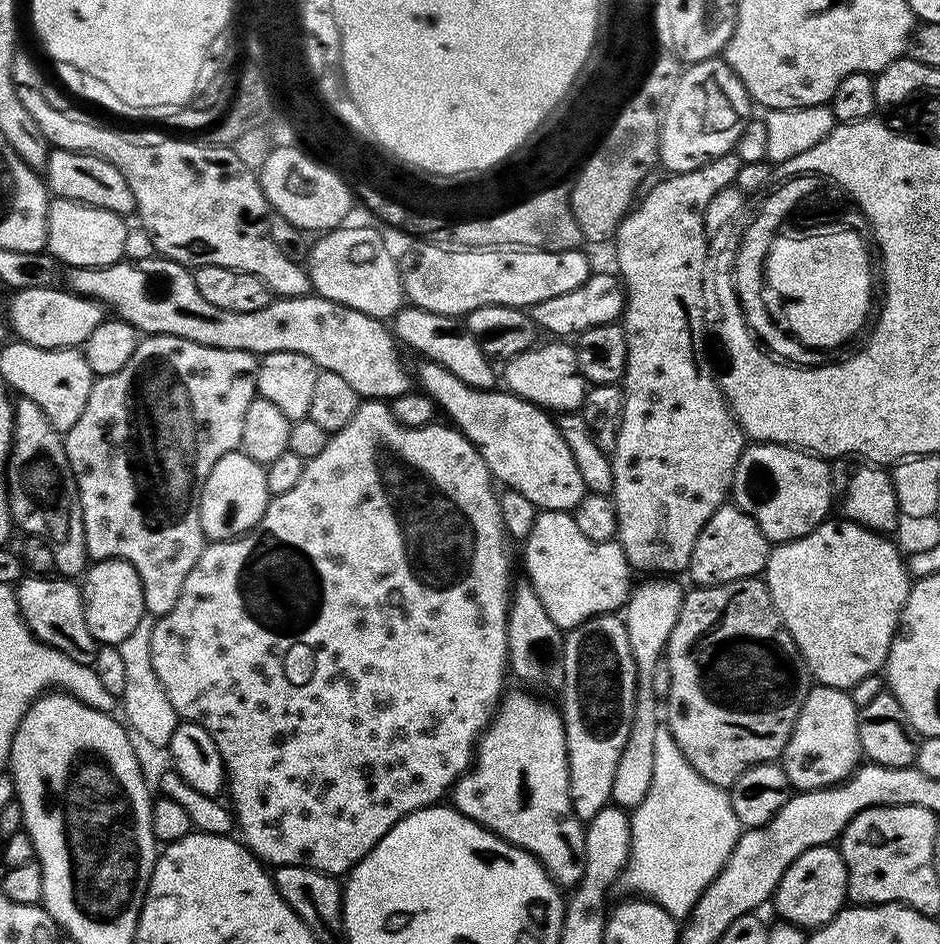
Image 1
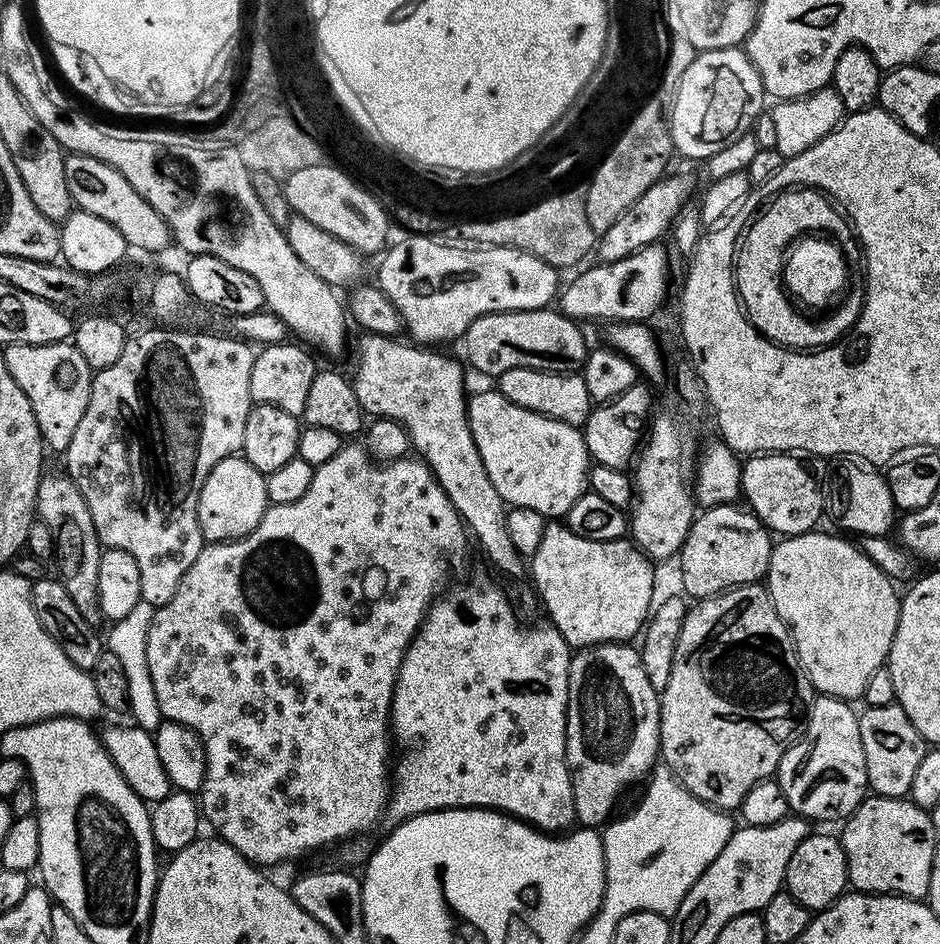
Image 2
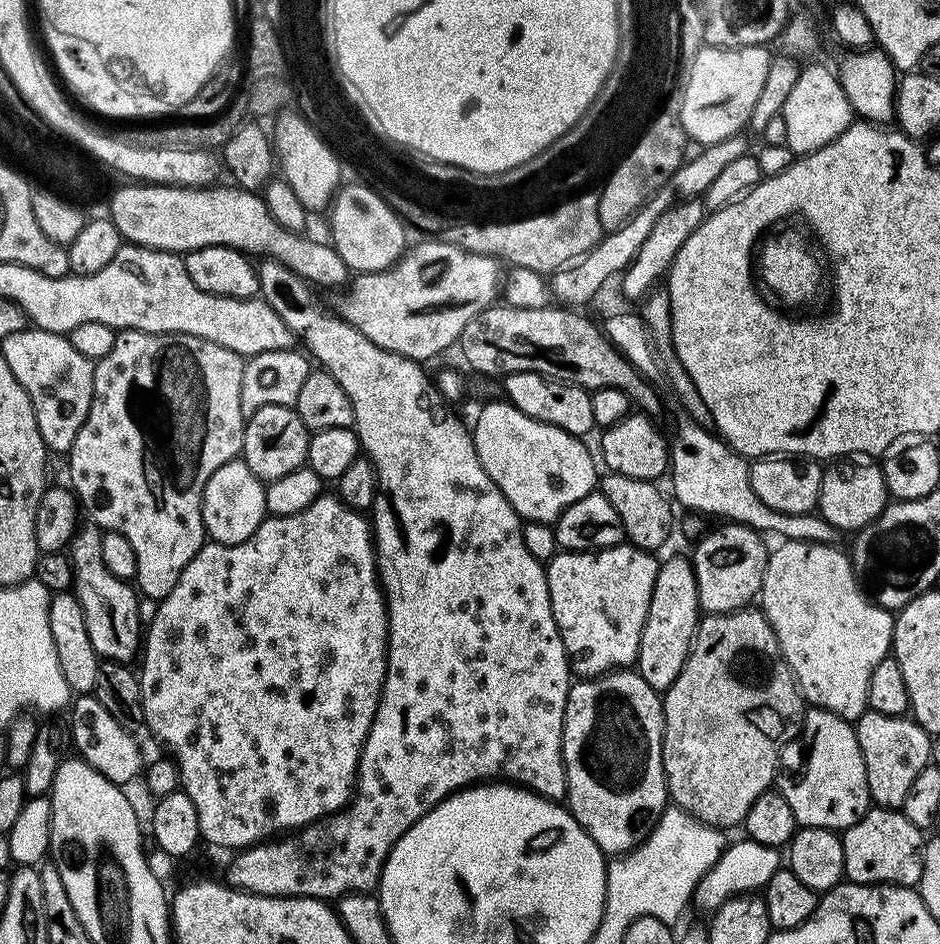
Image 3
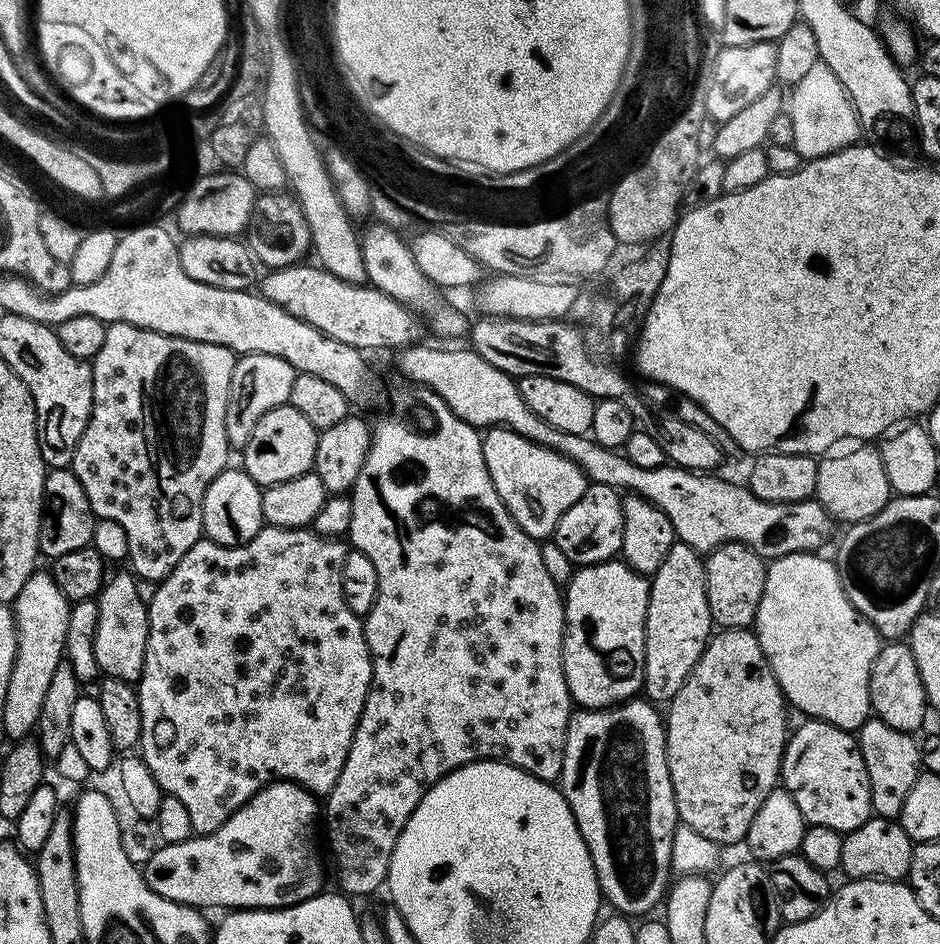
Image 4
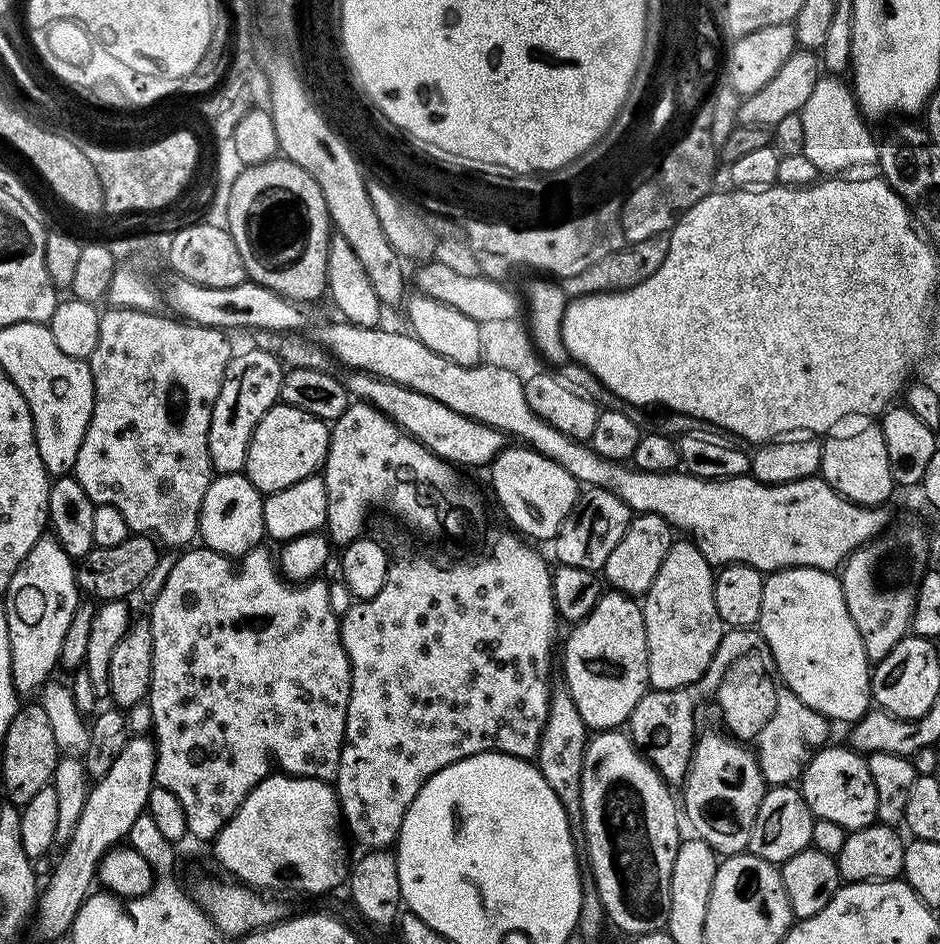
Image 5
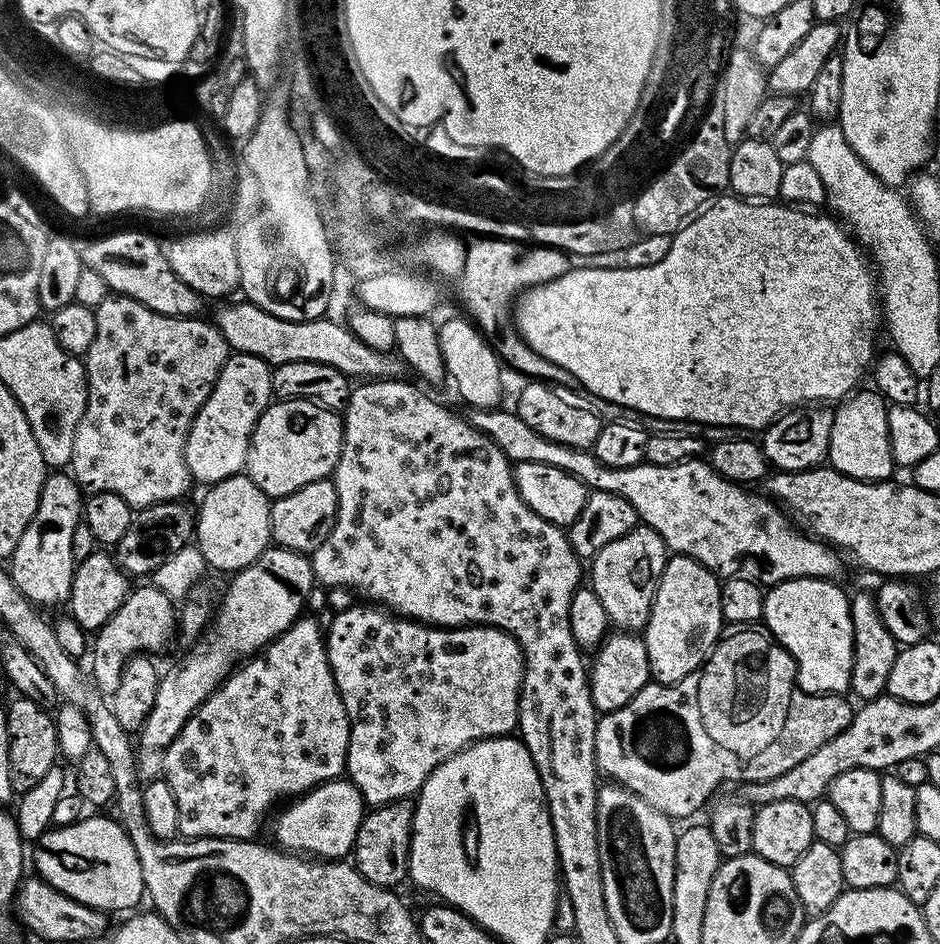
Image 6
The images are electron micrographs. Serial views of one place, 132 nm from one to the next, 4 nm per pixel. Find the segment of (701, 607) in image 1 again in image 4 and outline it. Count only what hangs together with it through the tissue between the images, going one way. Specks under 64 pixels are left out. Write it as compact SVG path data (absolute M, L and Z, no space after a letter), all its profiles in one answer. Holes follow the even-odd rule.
M726 628L717 631L704 647L702 658L694 666L694 670L684 679L682 690L674 694L672 700L667 701L668 716L666 712L666 727L664 730L664 745L666 746L666 762L670 770L670 782L674 790L674 802L679 823L683 827L702 834L702 838L710 838L710 842L721 846L747 841L750 822L754 822L754 814L766 802L766 798L775 790L780 780L780 763L784 757L784 745L788 742L790 727L788 728L789 705L784 699L784 692L779 682L774 678L770 662L758 642L755 631L746 628Z

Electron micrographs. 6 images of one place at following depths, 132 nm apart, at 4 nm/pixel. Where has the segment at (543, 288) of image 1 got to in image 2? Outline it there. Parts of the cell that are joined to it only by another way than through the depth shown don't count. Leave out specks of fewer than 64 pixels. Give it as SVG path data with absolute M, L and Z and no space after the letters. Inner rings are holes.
M408 234L405 237L405 240L398 241L396 245L393 243L379 257L378 287L386 294L386 298L390 298L400 315L403 331L409 332L417 345L444 346L440 344L447 340L459 341L470 322L486 314L538 310L549 307L557 299L558 289L562 284L562 280L556 277L559 276L557 269L520 248L457 246L452 242L443 244L443 239L433 238L431 235Z

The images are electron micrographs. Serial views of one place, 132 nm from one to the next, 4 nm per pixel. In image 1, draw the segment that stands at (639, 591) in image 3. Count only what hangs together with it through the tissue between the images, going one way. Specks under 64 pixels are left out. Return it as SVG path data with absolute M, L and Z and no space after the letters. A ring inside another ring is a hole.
M541 511L534 522L534 530L530 530L528 539L523 541L524 568L528 571L527 583L538 594L542 606L546 606L546 614L554 618L561 630L577 628L595 616L616 614L625 607L628 595L634 587L633 569L630 567L622 546L615 539L606 542L594 542L578 530L578 522L574 522L572 512Z

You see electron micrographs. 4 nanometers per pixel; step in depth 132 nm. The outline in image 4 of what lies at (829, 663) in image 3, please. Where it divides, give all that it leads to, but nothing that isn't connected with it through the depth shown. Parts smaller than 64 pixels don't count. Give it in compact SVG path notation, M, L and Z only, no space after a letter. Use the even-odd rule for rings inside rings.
M795 552L779 556L767 565L768 573L754 631L770 662L774 678L784 692L785 701L795 711L797 708L805 712L805 717L825 720L843 732L855 733L870 719L872 703L868 683L874 658L882 647L882 637L875 626L857 612L850 598L846 598L835 563L820 555L824 554Z

